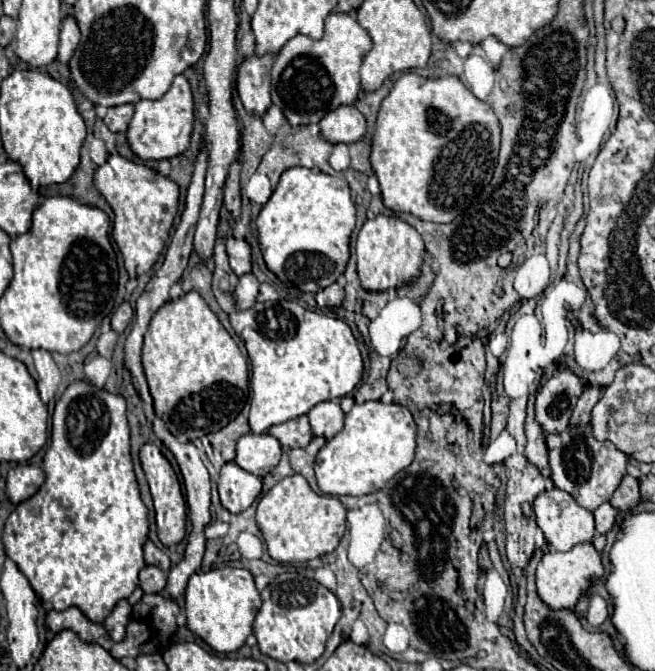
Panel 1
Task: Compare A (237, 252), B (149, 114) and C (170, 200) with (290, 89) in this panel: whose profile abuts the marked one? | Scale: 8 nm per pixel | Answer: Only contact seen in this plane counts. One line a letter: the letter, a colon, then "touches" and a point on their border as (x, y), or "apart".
A: apart
B: apart
C: apart

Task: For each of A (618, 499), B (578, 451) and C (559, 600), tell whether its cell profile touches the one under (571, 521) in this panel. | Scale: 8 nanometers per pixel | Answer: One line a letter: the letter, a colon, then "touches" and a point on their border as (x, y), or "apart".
A: apart
B: touches (573, 499)
C: touches (571, 547)

